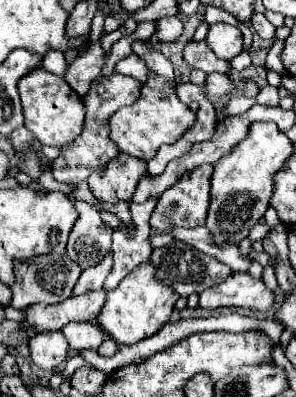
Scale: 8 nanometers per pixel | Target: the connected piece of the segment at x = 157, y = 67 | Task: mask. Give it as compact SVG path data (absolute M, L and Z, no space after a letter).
M139 40L135 42L135 54L143 58L143 62L147 64L147 82L141 86L141 96L131 106L119 108L109 118L109 136L119 146L121 152L149 160L155 156L161 144L173 144L195 122L195 114L177 96L173 64L161 52L145 52Z

